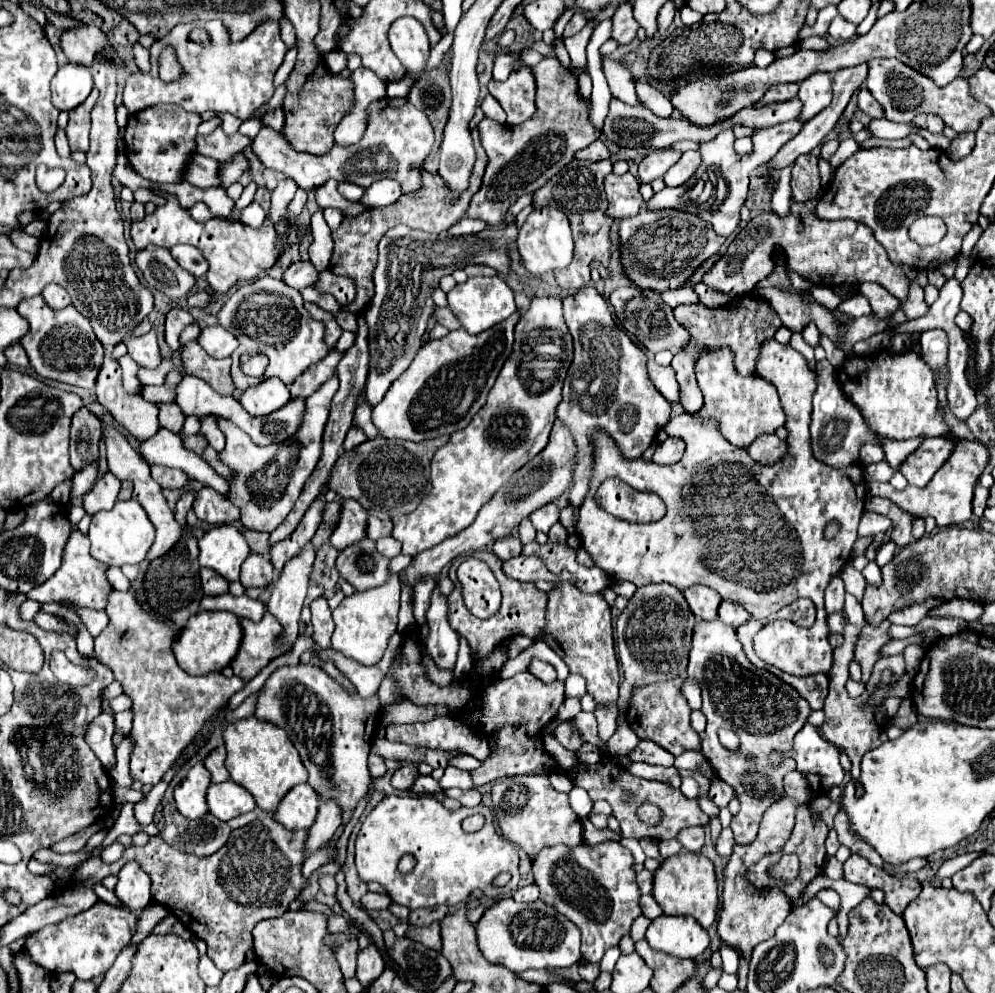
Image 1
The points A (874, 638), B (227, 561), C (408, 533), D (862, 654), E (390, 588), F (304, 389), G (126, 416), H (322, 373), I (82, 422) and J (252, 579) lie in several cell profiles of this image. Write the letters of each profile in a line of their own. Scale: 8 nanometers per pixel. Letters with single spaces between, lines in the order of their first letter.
A D
B
C
E
F H
G
I
J

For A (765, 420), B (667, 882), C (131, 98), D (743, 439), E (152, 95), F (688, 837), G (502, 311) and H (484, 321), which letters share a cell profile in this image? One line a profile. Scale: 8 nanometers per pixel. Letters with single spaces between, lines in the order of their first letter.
A D
B
C E
F
G H

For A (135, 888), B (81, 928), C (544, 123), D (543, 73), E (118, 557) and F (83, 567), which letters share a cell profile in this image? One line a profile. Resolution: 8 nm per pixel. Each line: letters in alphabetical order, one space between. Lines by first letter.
A
B
C D
E
F

